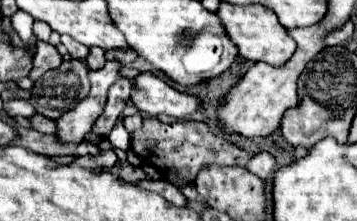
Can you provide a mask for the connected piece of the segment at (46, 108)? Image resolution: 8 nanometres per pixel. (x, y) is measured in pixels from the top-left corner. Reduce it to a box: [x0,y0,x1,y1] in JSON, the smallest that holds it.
[30,60,88,120]

